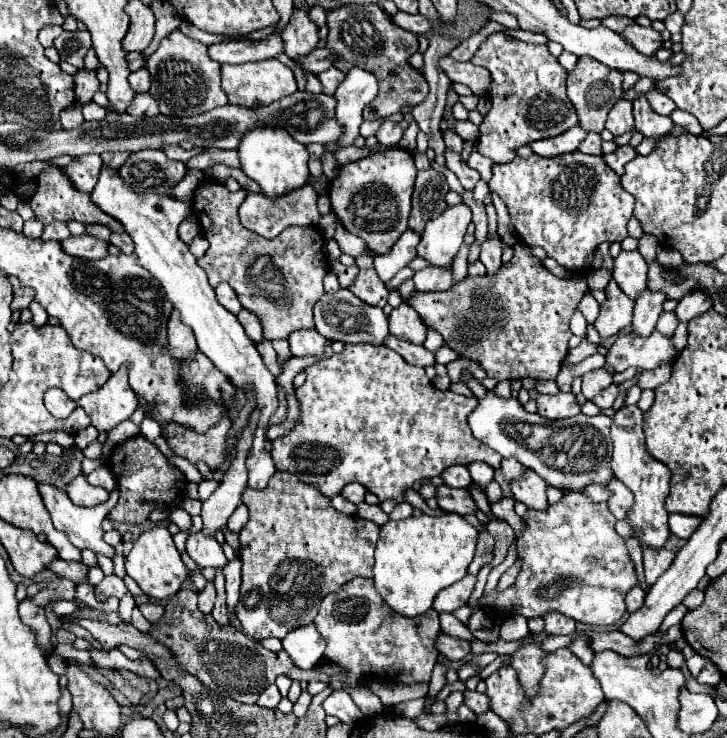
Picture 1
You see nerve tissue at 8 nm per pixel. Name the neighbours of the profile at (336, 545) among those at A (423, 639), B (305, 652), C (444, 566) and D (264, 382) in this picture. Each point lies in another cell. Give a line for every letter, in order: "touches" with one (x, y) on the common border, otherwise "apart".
A: touches (336, 590)
B: touches (296, 628)
C: touches (374, 553)
D: touches (266, 484)

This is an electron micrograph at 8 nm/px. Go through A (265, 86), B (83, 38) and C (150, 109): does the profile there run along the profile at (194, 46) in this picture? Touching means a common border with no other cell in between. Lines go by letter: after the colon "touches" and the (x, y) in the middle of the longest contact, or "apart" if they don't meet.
A: touches (221, 85)
B: apart
C: touches (155, 100)

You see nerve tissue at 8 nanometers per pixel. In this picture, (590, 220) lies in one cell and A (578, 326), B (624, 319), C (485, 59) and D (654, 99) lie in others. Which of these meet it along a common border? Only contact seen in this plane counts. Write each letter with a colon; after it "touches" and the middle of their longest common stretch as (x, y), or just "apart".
A: apart
B: apart
C: touches (505, 162)
D: apart

